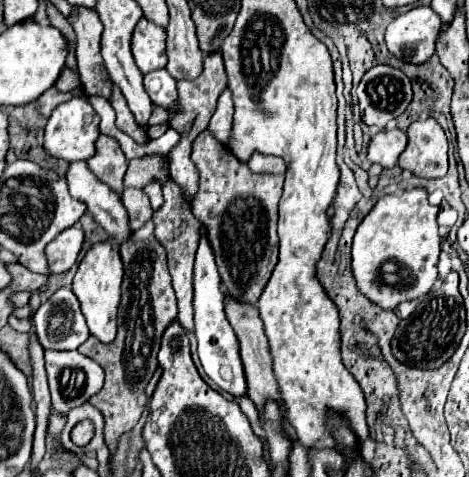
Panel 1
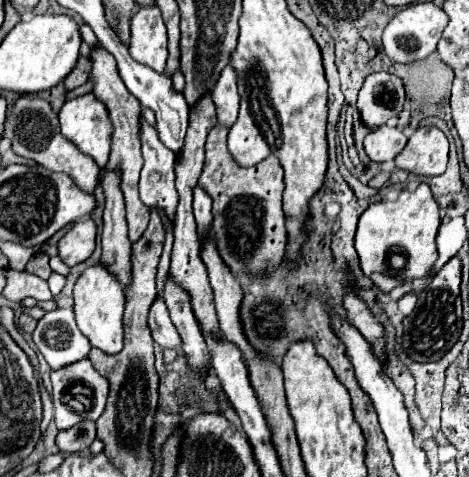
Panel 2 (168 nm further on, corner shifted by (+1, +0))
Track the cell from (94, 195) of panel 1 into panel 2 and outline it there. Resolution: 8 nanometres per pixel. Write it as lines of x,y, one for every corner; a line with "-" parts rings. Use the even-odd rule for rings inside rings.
32,94
20,96
14,102
10,116
6,118
6,124
14,126
12,150
16,156
28,158
28,160
36,162
38,166
44,166
52,172
68,174
86,192
94,190
100,168
96,168
96,162
90,156
82,156
82,152
72,142
68,142
68,140
64,140
64,136
60,136
58,114
52,110
52,106
44,98
34,98

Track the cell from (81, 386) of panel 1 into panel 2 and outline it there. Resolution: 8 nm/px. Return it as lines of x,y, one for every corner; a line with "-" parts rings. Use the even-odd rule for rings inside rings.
80,360
78,364
70,364
58,372
52,372
52,400
54,400
54,422
58,430
68,430
72,426
78,426
86,420
96,422
100,414
104,412
106,398
108,398
108,380
100,376
92,362

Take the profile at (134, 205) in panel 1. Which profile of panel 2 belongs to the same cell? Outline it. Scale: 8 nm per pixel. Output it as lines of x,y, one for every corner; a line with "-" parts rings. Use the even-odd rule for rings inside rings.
96,48
90,54
92,58
92,74
90,80
94,82
94,94
98,100
102,100
110,112
110,120
114,124
114,134
112,134
112,152
110,160
106,164
108,170
118,170
120,172
120,190
124,194
126,202
126,222
128,222
128,238
130,242
140,240
144,234
144,228
148,226
148,214
150,208
146,208
140,198
138,198
138,174
142,168
142,152
140,152
140,102
128,94
128,88
120,80
120,74
116,70
116,60
112,60
112,54
106,52
104,48

